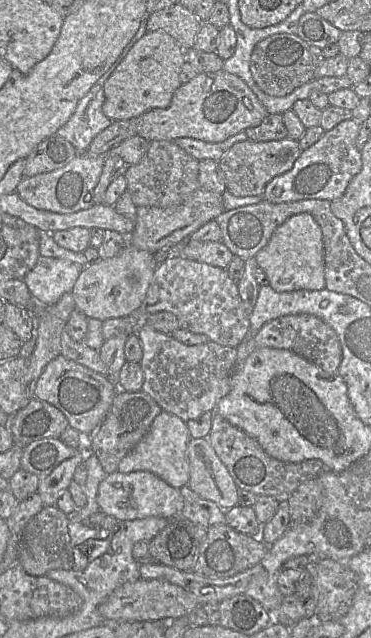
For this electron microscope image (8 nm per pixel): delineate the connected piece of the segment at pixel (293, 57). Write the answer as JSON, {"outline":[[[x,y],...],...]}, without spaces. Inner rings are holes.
{"outline":[[[278,33],[259,41],[250,57],[250,71],[257,86],[266,94],[274,97],[283,97],[300,86],[316,78],[316,72],[321,62],[325,59],[319,47],[308,44],[297,34]]]}

